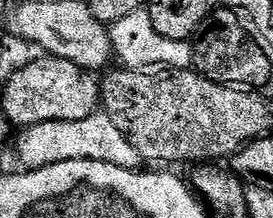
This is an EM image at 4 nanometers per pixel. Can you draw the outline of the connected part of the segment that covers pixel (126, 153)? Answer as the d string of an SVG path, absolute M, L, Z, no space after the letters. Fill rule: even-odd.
M97 111L86 119L70 121L43 121L27 126L20 141L20 161L25 170L50 167L54 163L68 161L105 161L118 167L139 170L142 158L137 149L114 127L113 121L103 111Z

